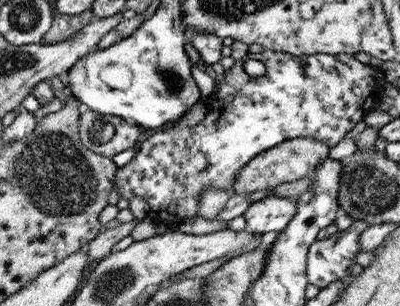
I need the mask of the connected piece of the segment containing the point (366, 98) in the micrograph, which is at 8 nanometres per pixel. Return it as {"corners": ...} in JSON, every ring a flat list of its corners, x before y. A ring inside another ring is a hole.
{"corners":[[266,49,261,53,248,52,241,59,235,60,234,65,229,70,226,70,225,80,222,82,222,92,210,105,210,111,206,113,205,118,195,126,176,128,174,124,173,128,161,130,149,136,141,144,140,150,137,150,136,156,125,166,117,168,116,176,114,176,114,190,120,194,120,198,127,198,128,200,131,200,134,196,141,196,150,205,148,216,152,216,158,224,164,223,175,226,178,222,198,214,198,195,200,195,200,191,204,191,206,187,218,187,231,193,232,183,236,181,236,175,238,175,238,172,240,172,246,164,248,164,248,161,252,160,261,152,274,148,274,146,277,146,278,143,284,142,284,140,292,140,294,138,314,138,314,140,324,142,329,148,336,146,338,142,340,142,340,140,342,140,346,134,358,124,359,120,363,120,366,115,377,108,381,99,384,97,384,83,384,77,378,66,374,67,372,65,364,64,358,61,358,59,352,54,314,53,297,57,286,54,286,52],[248,59,256,59,264,64,264,68,266,68,264,76,253,78,244,71,244,63]]}

